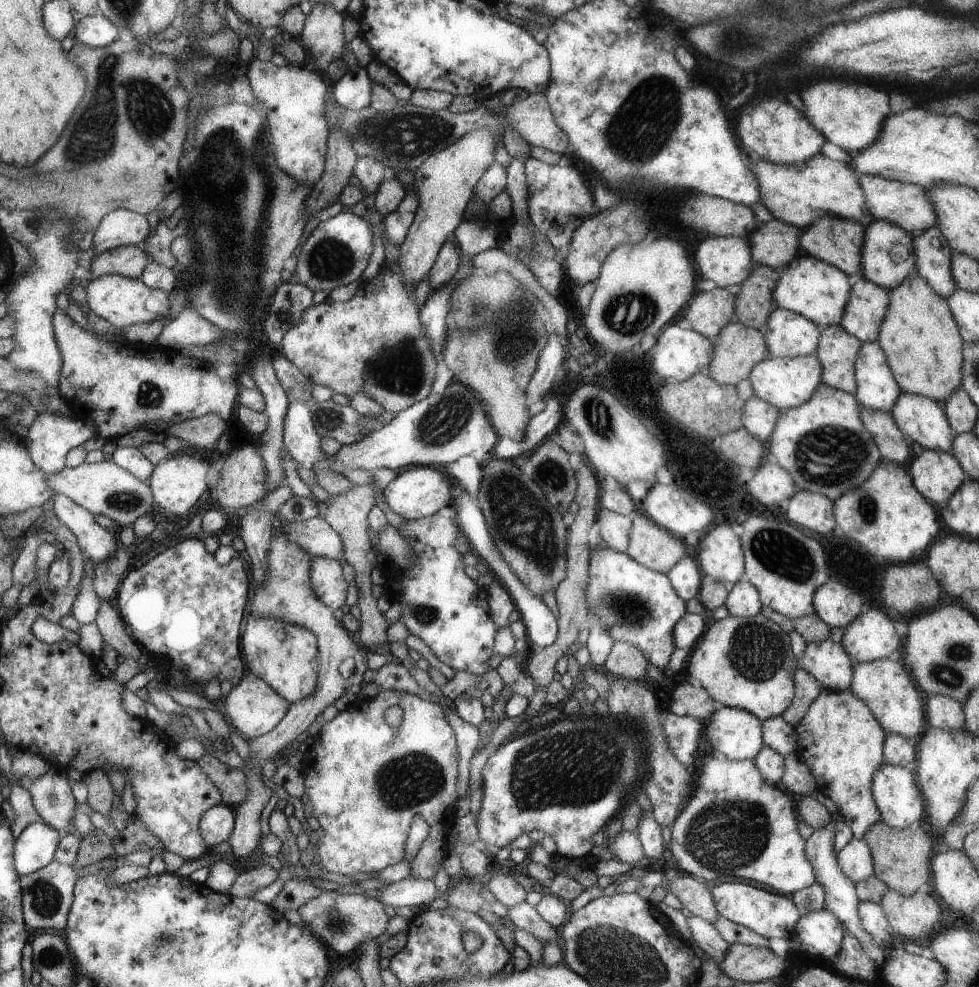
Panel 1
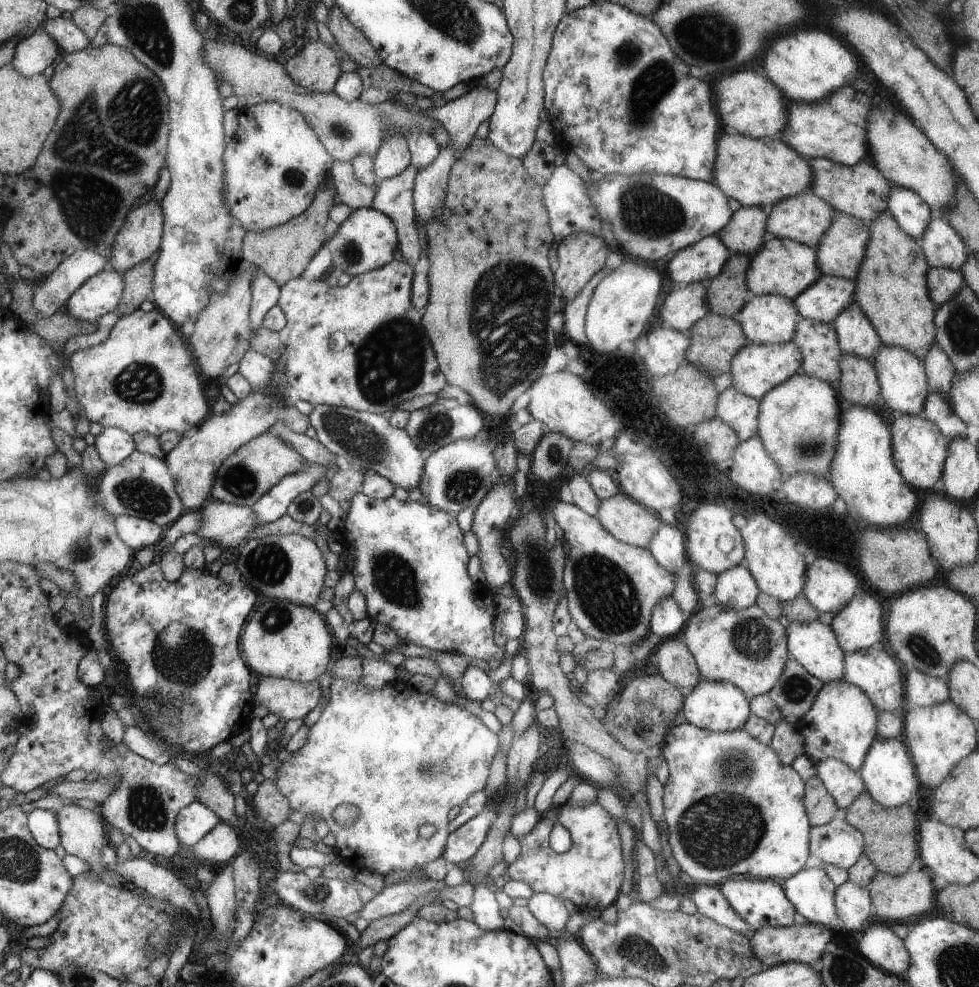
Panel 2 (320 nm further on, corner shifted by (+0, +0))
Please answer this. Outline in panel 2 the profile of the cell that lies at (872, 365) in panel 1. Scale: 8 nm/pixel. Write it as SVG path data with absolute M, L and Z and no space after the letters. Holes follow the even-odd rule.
M857 304L844 308L833 324L838 344L844 354L854 354L868 362L874 362L874 356L883 343Z

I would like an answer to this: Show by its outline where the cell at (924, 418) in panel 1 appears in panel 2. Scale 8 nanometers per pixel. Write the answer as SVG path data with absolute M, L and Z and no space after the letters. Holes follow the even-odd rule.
M883 344L882 348L878 348L872 364L878 376L883 408L892 409L896 415L920 416L930 394L923 362L904 348Z

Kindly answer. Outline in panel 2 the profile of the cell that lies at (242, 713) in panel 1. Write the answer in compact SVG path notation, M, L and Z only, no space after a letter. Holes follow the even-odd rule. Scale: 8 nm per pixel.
M258 675L254 700L260 704L260 714L276 714L287 722L304 719L318 706L322 693L319 680L308 683Z

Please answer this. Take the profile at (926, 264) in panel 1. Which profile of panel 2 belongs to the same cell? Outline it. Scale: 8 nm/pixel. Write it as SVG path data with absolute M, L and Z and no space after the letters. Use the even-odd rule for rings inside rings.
M898 186L892 187L887 212L908 236L912 236L917 241L934 217L934 213L914 190L898 188Z

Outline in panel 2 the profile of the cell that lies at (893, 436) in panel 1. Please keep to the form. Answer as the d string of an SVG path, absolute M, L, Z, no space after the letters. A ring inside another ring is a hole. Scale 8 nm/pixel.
M842 354L840 358L840 393L838 397L844 405L868 406L874 410L883 408L880 384L876 370L871 362L854 356Z

